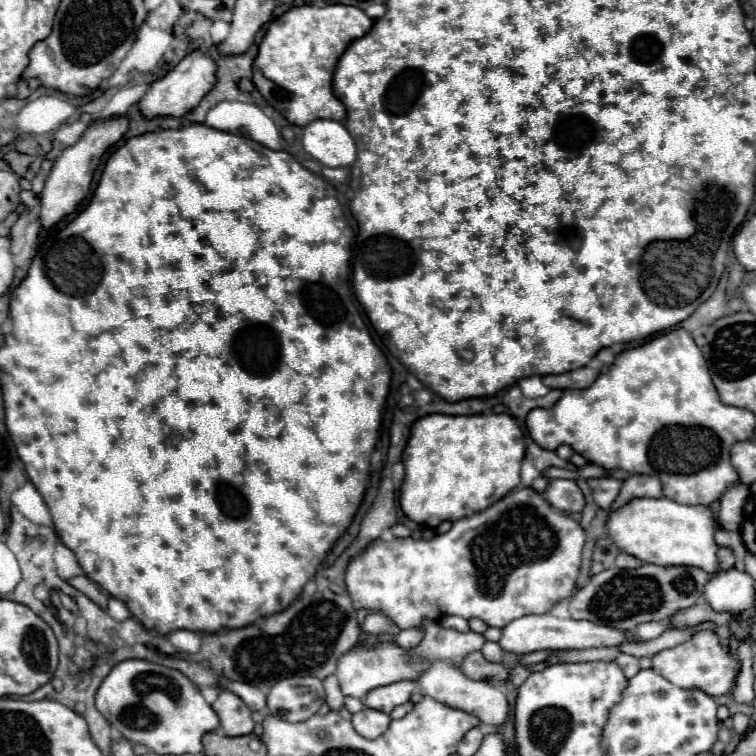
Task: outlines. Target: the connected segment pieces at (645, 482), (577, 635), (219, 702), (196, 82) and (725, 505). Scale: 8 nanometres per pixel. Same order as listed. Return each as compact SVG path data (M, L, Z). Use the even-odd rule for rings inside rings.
M634 474L628 480L624 480L622 490L616 498L616 502L612 504L612 508L620 508L624 506L628 500L636 498L636 496L652 496L652 498L662 498L662 482L660 478L648 476L648 474Z
M540 614L540 616L522 616L514 622L510 622L506 628L502 628L502 638L498 644L506 652L514 654L528 654L536 650L568 650L568 648L600 648L600 646L618 646L624 642L624 634L616 628L600 626L588 620L562 620L552 614Z
M222 690L212 704L212 710L220 718L220 728L226 736L244 736L252 734L254 720L250 716L250 708L230 690Z
M194 50L194 52L186 54L174 70L170 70L164 78L156 80L150 86L150 90L142 96L142 100L138 102L142 114L148 118L154 118L154 116L176 116L176 118L180 118L180 116L188 114L212 90L212 86L216 82L216 70L218 70L218 66L208 52Z
M736 482L734 486L726 488L726 494L720 498L720 512L718 512L718 522L724 530L736 532L742 524L742 510L744 504L750 496L750 488L742 482Z

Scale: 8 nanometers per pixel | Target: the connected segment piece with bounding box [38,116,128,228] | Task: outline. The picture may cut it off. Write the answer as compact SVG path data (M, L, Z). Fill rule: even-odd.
M116 116L116 118L108 118L108 120L96 120L88 126L88 130L80 136L80 140L72 146L68 146L62 156L54 162L50 176L44 184L44 190L40 194L40 224L42 228L52 228L54 224L58 224L66 214L74 212L76 206L86 198L94 170L100 162L100 156L108 150L108 146L114 146L124 132L128 130L128 118L126 116Z

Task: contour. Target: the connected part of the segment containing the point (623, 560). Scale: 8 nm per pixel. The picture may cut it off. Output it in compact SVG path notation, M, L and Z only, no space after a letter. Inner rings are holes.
M620 552L618 558L616 558L616 566L618 566L618 568L638 568L640 564L642 564L642 562L640 562L638 558L634 558L634 556L626 554L626 552Z

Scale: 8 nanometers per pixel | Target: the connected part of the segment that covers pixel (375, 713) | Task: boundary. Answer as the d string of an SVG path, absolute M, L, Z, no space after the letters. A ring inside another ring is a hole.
M364 708L356 714L352 714L352 724L356 728L358 734L362 734L364 738L378 738L386 732L388 724L390 724L390 716L380 712L380 710L372 710L372 708Z

